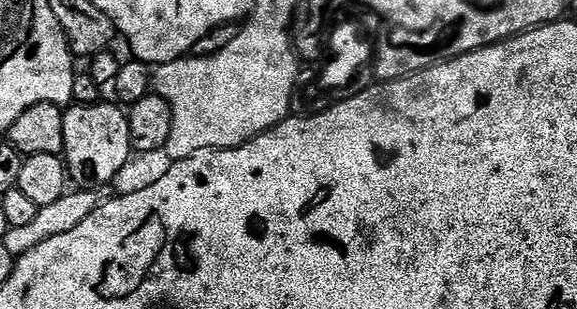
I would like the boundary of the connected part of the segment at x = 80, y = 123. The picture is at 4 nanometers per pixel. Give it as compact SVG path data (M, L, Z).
M116 102L70 106L63 117L63 158L70 180L81 189L105 189L134 154L129 116Z

